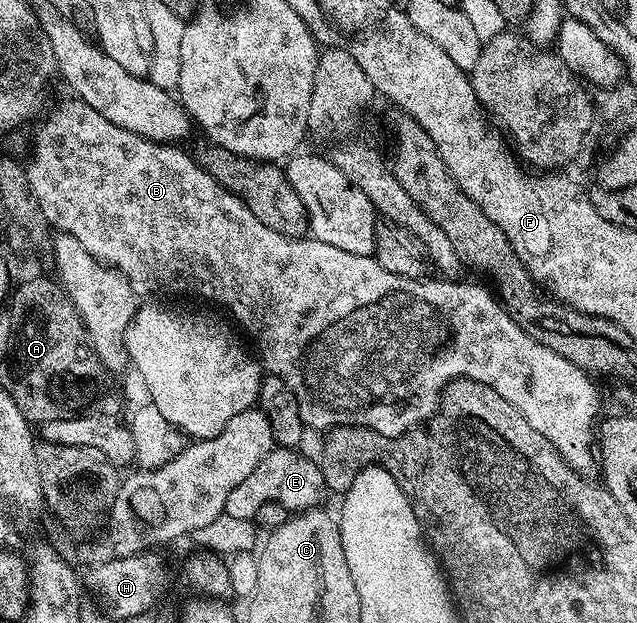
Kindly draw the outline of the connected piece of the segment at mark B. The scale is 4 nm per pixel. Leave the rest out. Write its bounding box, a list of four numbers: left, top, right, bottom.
[25,98,601,474]

